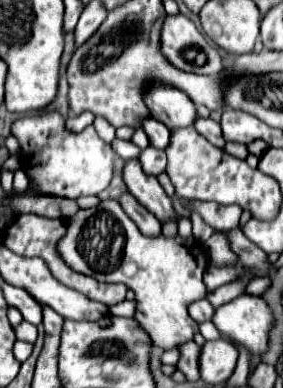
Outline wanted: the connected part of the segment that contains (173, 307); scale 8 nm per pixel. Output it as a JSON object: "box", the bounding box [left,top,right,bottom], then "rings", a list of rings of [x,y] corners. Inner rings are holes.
{"box":[58,199,208,349],"rings":[[[106,199],[98,207],[80,209],[74,217],[68,219],[68,233],[58,243],[58,251],[64,257],[66,265],[70,265],[78,273],[90,275],[90,277],[94,277],[102,283],[124,283],[124,285],[128,285],[128,289],[132,289],[136,293],[136,301],[138,301],[138,309],[136,309],[134,317],[140,321],[140,325],[152,337],[156,347],[176,349],[178,343],[186,343],[198,333],[198,323],[194,323],[194,319],[190,319],[188,305],[206,297],[206,287],[204,287],[202,275],[208,267],[208,255],[196,239],[184,241],[180,235],[176,235],[174,239],[164,237],[164,235],[146,237],[138,231],[136,223],[122,211],[118,201]],[[130,263],[136,265],[134,275],[132,273],[128,275],[124,271],[124,267],[130,265]]]}

